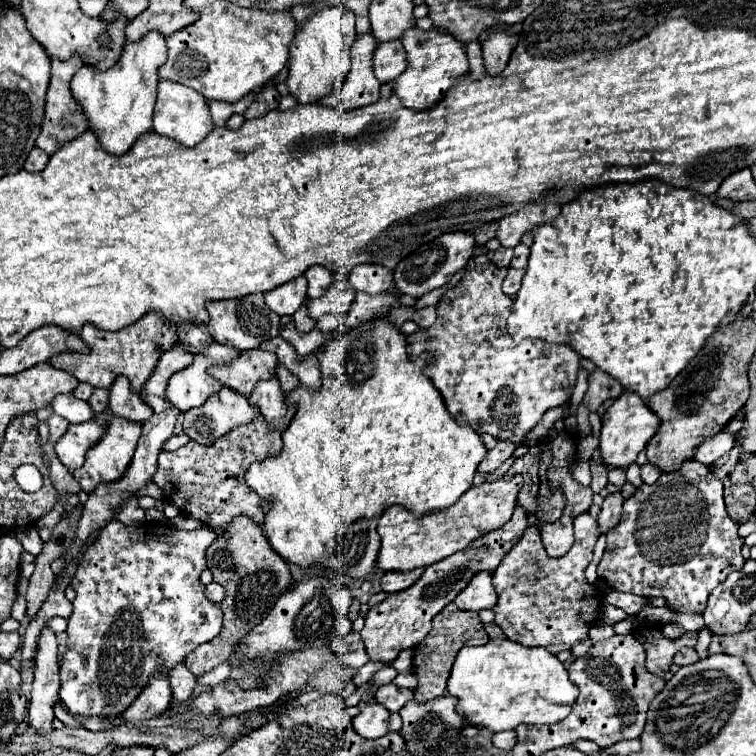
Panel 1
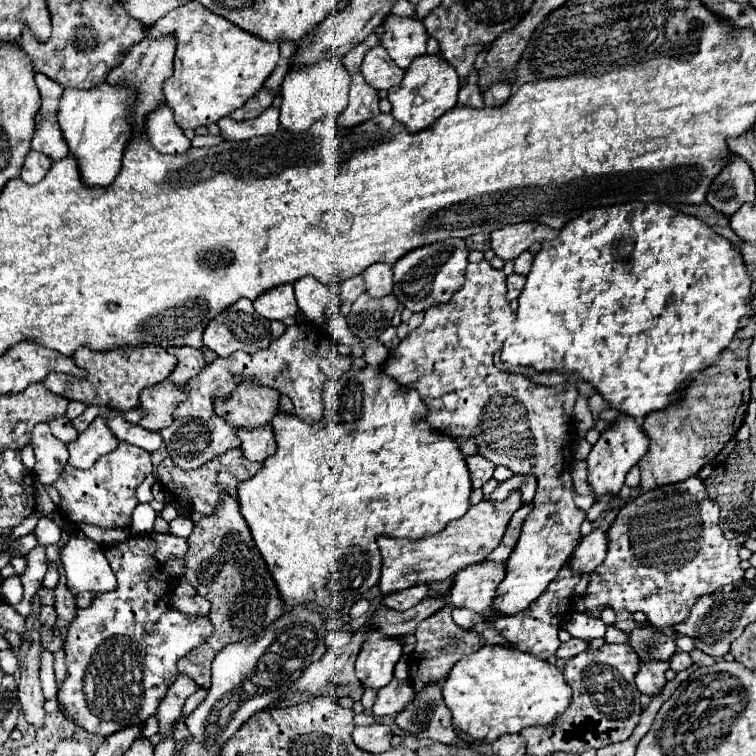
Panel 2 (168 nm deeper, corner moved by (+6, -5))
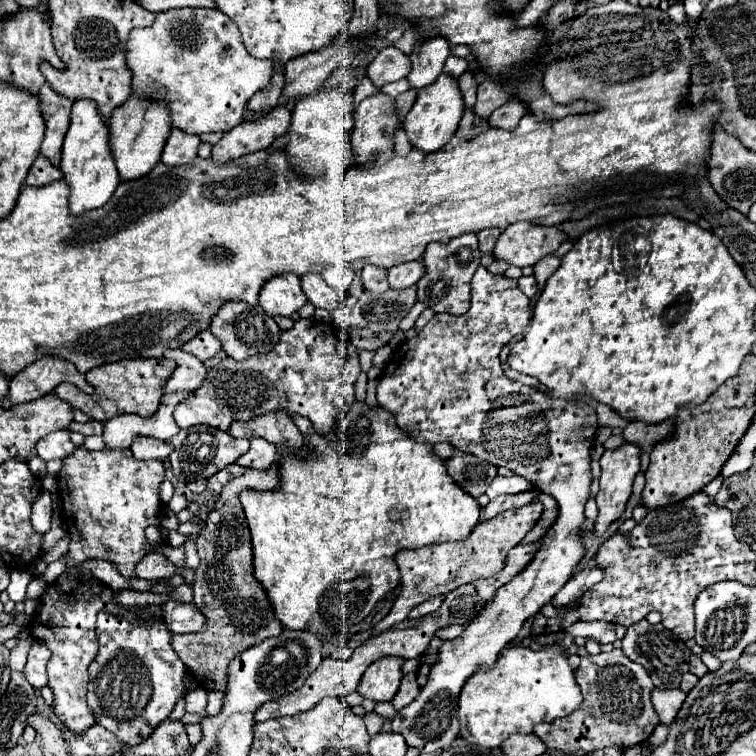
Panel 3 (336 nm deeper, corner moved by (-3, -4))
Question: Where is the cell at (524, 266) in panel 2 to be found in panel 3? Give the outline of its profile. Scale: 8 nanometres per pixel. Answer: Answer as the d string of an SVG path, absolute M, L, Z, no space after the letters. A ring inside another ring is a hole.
M554 254L550 256L544 256L540 260L540 264L534 264L534 276L536 276L536 282L538 282L538 288L544 286L544 282L548 280L548 276L554 272L554 268L560 266L560 258L556 258Z

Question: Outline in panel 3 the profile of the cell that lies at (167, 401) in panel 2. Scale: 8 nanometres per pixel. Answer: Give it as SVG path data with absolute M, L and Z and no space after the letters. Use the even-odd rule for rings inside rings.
M176 348L176 350L166 350L164 358L170 358L178 364L174 374L170 376L170 380L166 380L166 384L162 388L164 394L184 392L184 390L196 392L202 386L202 382L206 378L206 368L194 354L188 354L188 352Z

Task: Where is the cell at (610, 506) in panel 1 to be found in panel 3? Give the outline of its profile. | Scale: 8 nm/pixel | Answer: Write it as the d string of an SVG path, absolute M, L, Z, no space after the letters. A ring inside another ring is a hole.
M588 564L586 568L582 568L580 572L576 572L564 584L564 588L554 596L552 604L554 606L566 606L566 604L574 602L582 592L586 592L590 586L594 586L596 582L600 582L602 574L604 574L604 568L598 568L596 564Z

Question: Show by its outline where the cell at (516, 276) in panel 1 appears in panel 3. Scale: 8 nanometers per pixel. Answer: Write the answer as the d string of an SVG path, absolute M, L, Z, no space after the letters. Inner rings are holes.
M522 276L522 278L518 280L518 288L520 288L528 298L534 298L536 292L538 292L536 278L534 278L534 276Z

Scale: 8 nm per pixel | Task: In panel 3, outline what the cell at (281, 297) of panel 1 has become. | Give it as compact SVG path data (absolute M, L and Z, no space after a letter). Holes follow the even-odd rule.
M282 274L266 282L260 292L260 306L268 316L292 316L306 304L306 296L300 288L300 278L294 274Z

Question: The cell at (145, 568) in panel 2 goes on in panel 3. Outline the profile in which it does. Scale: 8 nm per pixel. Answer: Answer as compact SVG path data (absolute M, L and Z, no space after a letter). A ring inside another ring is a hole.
M142 610L136 620L120 618L110 612L98 614L98 656L92 660L88 674L88 708L94 712L96 724L104 726L106 730L114 732L126 746L140 744L146 740L152 730L168 718L172 708L176 706L178 698L186 694L186 688L182 684L182 678L186 674L186 666L178 658L178 654L172 648L172 632L166 628L166 622L162 618L154 618L148 610Z

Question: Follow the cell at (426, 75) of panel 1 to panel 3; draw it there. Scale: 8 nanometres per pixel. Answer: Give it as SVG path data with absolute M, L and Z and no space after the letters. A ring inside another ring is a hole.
M442 72L428 88L418 90L414 106L404 118L404 130L408 134L410 144L424 152L440 150L454 136L458 122L462 118L462 112L464 112L464 100L462 100L462 94L458 92L458 80Z

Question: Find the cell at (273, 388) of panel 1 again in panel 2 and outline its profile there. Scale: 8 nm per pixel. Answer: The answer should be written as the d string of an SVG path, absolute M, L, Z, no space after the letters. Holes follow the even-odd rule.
M265 425L265 429L255 429L255 431L237 429L237 437L241 437L241 453L249 461L261 463L267 457L271 457L277 449L271 425Z

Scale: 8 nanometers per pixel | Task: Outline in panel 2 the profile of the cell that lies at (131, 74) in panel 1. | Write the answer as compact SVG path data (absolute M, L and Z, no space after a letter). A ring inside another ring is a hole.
M107 83L91 89L65 89L59 107L59 127L63 131L69 155L75 157L81 181L91 187L109 187L121 169L121 157L131 137L129 107L133 105L131 89L115 89Z

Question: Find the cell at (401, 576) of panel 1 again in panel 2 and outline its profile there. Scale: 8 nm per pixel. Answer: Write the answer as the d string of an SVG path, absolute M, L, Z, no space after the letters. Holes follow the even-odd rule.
M421 585L421 587L413 587L413 589L403 589L403 593L391 593L389 597L383 599L383 605L395 611L407 611L411 607L415 607L417 603L421 603L427 595L429 595L429 585Z

